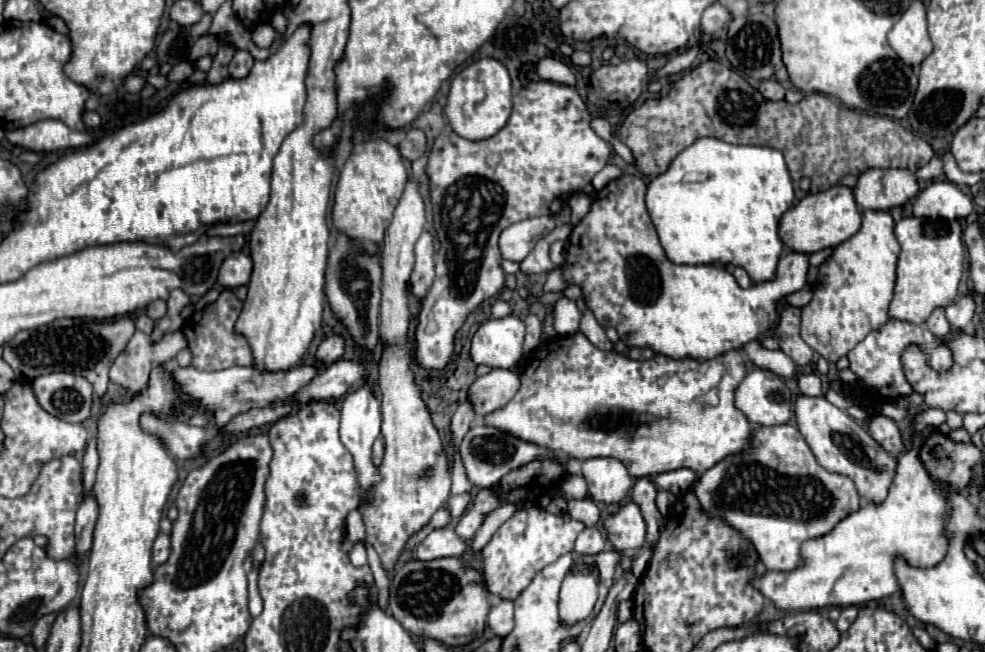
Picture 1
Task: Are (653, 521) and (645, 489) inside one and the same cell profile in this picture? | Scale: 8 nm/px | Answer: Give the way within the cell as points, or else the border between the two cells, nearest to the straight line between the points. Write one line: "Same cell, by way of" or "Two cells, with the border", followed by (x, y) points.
Same cell, by way of (645, 501)

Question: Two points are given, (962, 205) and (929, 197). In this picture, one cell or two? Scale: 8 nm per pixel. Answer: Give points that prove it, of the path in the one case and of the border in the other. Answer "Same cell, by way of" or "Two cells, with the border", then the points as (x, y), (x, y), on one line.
Same cell, by way of (938, 191)

